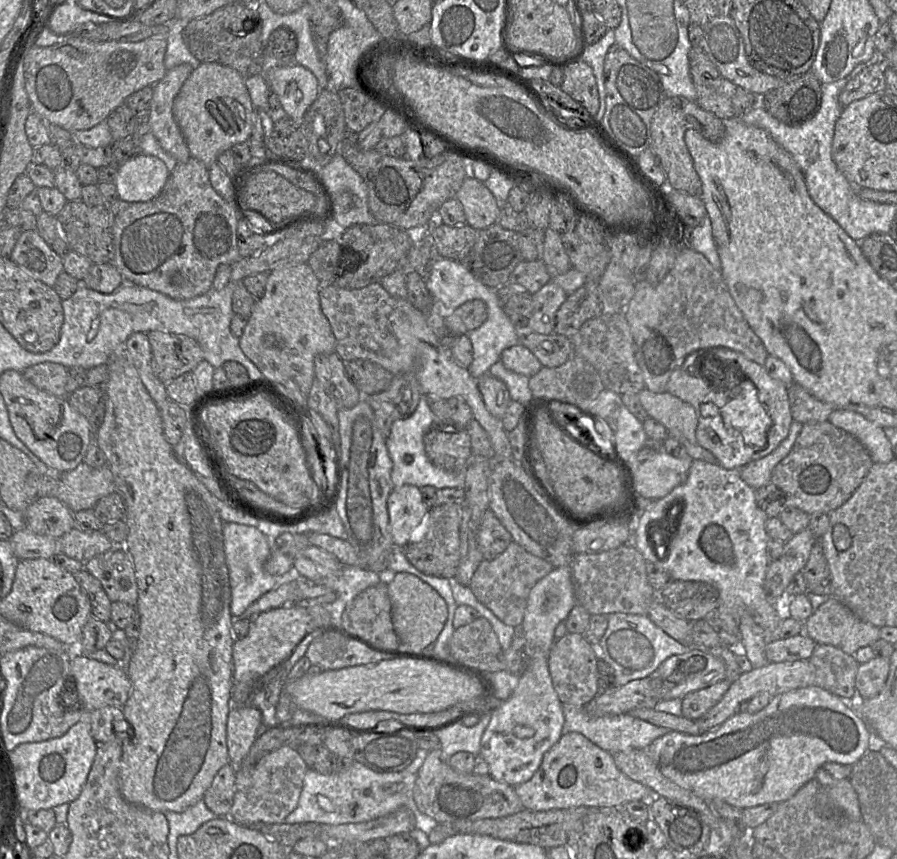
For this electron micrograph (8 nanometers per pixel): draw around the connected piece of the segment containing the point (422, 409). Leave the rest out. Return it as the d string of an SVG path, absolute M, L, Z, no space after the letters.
M423 395L412 415L404 419L397 419L392 423L390 434L386 439L386 447L393 463L391 472L393 488L406 484L414 485L418 488L432 486L435 489L464 487L465 470L462 472L447 472L434 466L426 456L423 437L435 421L436 417L429 409Z

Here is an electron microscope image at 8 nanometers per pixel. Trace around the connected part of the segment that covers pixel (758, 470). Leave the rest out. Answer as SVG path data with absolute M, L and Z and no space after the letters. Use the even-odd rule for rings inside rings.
M792 421L788 436L773 452L739 469L741 479L754 490L769 484L773 469L789 454L801 432L802 426L801 423Z

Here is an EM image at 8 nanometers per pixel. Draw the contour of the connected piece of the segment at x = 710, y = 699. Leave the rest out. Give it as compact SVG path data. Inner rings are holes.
M725 679L707 688L687 694L681 699L681 716L696 721L721 700L730 684L731 682Z

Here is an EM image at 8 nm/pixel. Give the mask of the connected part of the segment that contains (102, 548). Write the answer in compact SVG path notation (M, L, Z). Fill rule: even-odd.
M73 528L58 538L58 552L82 563L114 547L101 530L80 531Z

